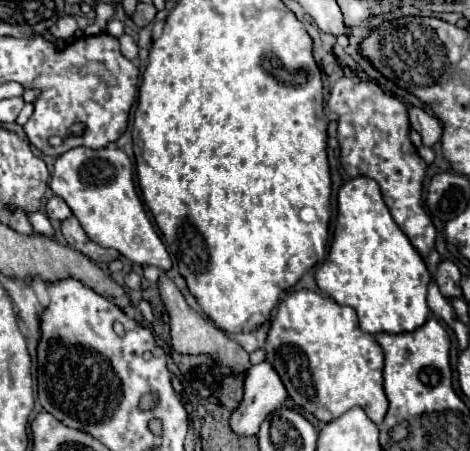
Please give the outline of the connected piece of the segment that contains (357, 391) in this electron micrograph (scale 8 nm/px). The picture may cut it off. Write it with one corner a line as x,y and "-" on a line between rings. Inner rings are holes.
312,290
286,294
280,300
276,308
276,316
270,324
266,352
268,352
266,360
280,374
290,398
306,412
314,414
320,422
332,422
338,416
342,416
346,410
360,406
374,424
382,424
388,410
388,400
382,388
384,352
380,344
374,340
374,336
360,330
358,316
350,306
340,306
332,298

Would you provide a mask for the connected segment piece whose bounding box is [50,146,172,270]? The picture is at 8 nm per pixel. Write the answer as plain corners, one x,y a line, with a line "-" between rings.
72,148
62,154
52,170
50,188
60,196
72,210
72,214
82,224
84,232
96,244
118,250
122,256
134,264
150,264
160,270
170,270
172,260
166,246
156,234
152,222
148,220
144,206
136,194
132,162
120,148

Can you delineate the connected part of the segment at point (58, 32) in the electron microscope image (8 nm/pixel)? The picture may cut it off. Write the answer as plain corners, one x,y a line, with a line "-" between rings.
62,16
62,20
58,20
58,24
54,24
54,28
50,28
50,34
54,38
62,38
62,40
68,40
74,36
76,32
76,20
72,16

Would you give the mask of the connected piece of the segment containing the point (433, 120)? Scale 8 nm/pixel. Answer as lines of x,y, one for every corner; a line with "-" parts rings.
420,108
410,110
410,126
416,132
420,132
424,146
434,146
442,136
442,126
440,126
438,118
432,114
426,114

